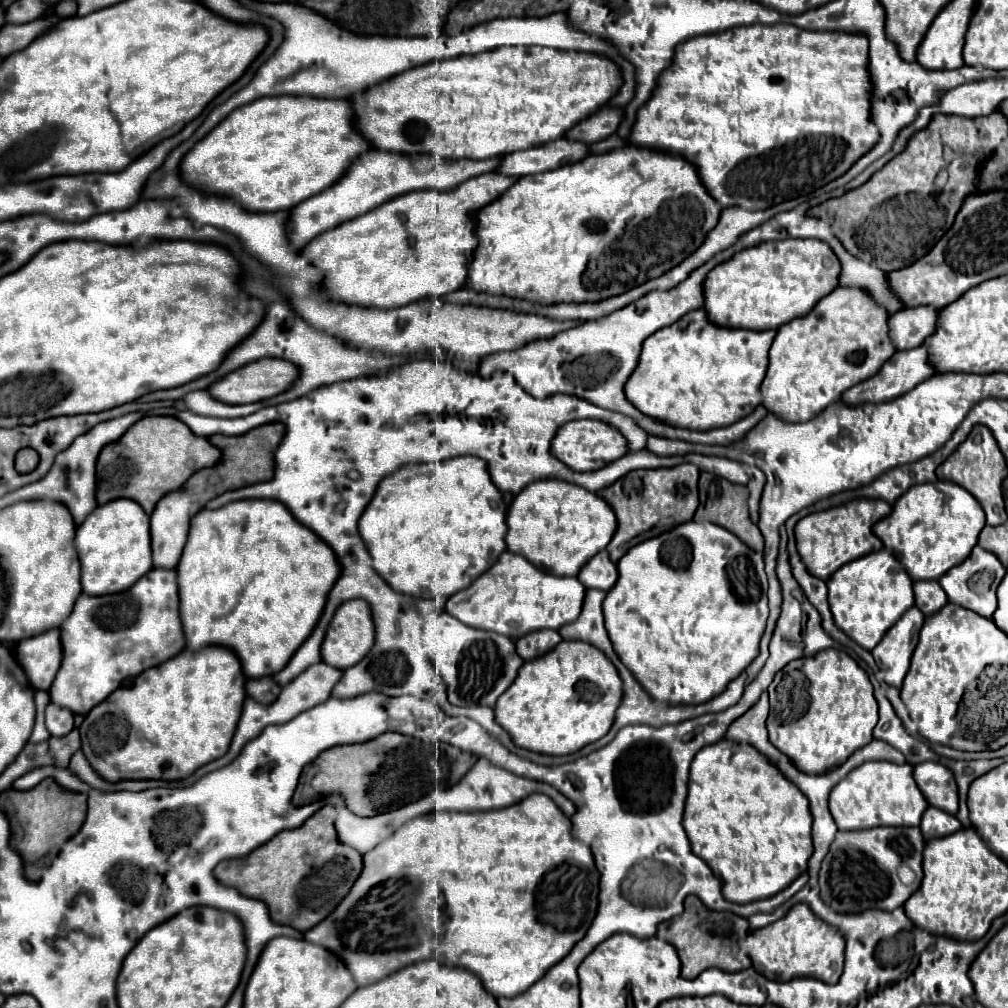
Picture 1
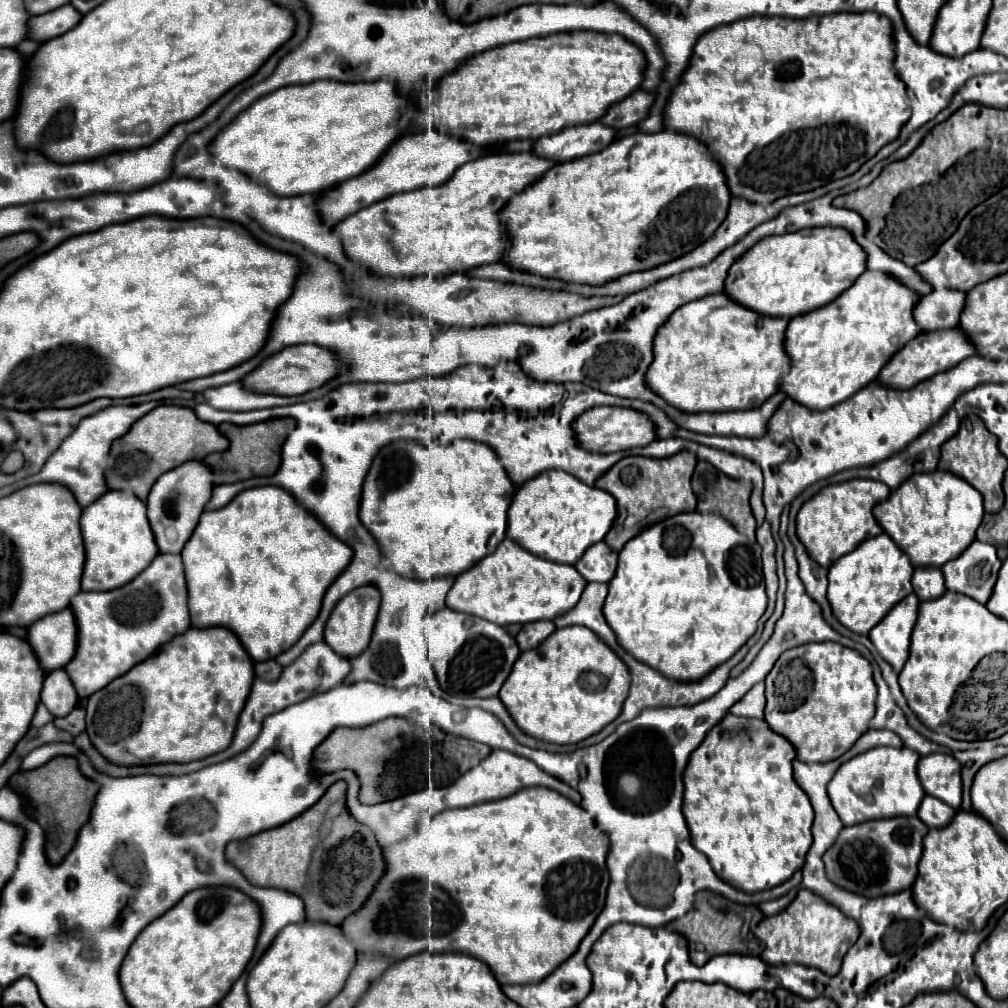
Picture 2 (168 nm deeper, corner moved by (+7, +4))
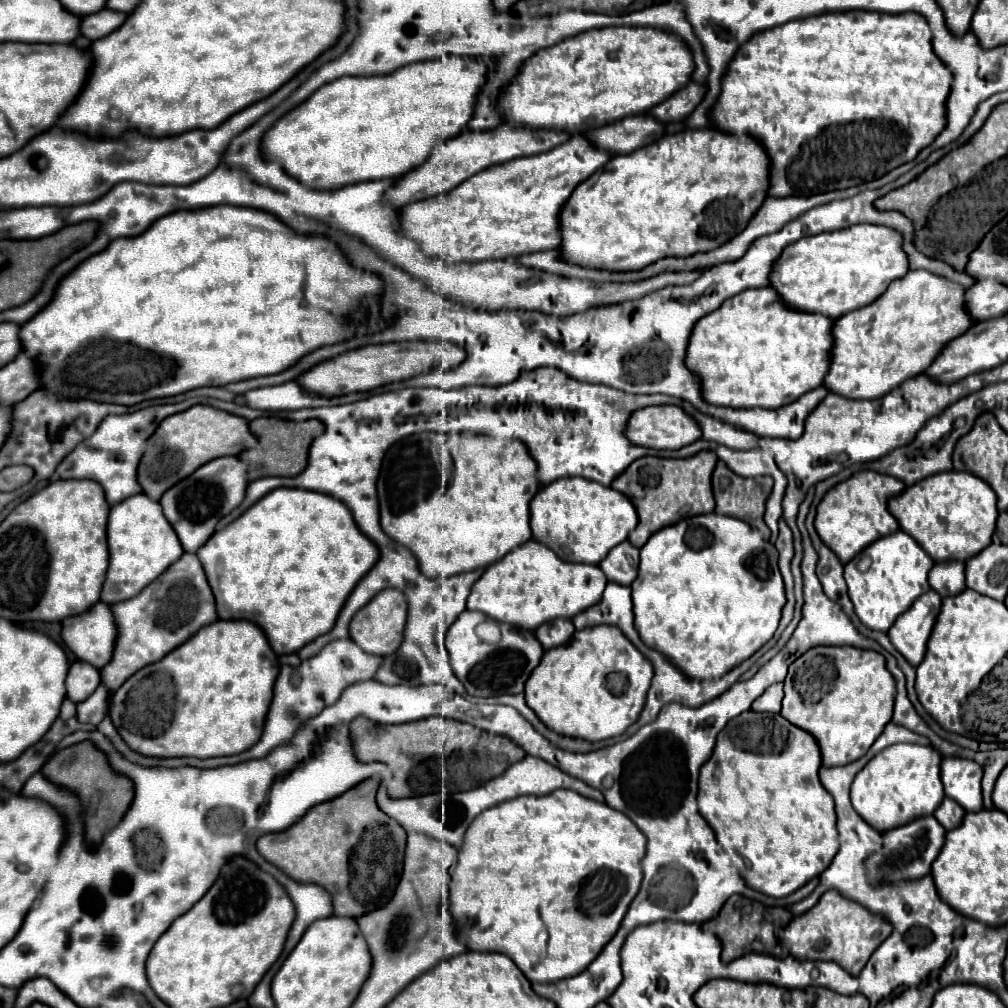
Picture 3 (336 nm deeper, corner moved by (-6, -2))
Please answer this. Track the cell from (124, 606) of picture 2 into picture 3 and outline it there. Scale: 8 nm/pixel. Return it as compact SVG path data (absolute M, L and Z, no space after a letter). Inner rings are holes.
M188 552L152 584L148 584L138 596L114 604L112 612L116 616L120 636L116 640L116 654L112 664L100 670L102 684L106 684L110 692L116 692L124 680L138 672L138 668L144 668L144 664L152 664L164 658L168 652L172 652L172 648L184 644L184 640L194 636L202 626L218 620L216 600L206 580L204 568L198 556Z

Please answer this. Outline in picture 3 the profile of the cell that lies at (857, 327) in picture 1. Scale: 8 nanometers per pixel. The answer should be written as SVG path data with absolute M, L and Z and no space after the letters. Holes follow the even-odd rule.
M912 270L902 280L892 282L888 290L872 304L840 316L832 332L836 346L832 348L832 358L834 358L832 368L824 380L826 388L834 394L852 400L870 400L870 398L886 396L904 380L922 374L950 340L962 336L978 322L968 314L964 304L964 294L966 294L964 286L944 276L938 276L928 270Z

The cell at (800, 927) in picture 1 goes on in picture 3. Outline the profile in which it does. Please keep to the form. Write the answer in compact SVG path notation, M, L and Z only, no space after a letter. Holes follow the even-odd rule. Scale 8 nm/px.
M828 890L812 910L796 916L786 928L778 932L778 936L788 946L794 958L834 960L852 976L856 976L862 972L872 952L886 940L890 932L892 924L884 916L872 914L868 908L842 896L838 890Z

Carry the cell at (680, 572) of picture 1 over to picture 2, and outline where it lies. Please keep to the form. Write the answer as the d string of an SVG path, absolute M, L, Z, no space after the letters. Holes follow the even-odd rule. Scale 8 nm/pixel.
M683 512L649 526L623 546L617 574L609 582L603 614L627 654L659 670L669 680L697 682L729 660L755 634L765 608L767 594L761 572L761 546L749 542L747 536L739 534L735 526L717 514Z

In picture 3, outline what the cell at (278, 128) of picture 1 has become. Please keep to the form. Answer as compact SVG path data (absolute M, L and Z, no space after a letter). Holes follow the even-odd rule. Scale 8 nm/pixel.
M442 56L438 60L424 60L424 62L414 62L408 66L402 66L396 72L384 74L384 76L348 76L348 78L338 78L336 82L324 84L322 88L318 88L304 104L300 104L298 108L294 108L290 114L286 114L284 118L280 118L280 122L276 122L262 138L262 152L266 160L278 162L290 176L294 176L296 180L318 188L318 190L334 190L334 188L342 188L348 184L356 184L356 182L366 182L366 180L386 180L386 178L398 178L408 174L410 170L414 170L416 166L420 166L430 152L434 150L438 140L448 140L458 136L468 122L474 116L474 108L476 108L476 98L482 90L482 86L488 80L490 74L490 64L484 60L474 60L474 58L462 58L462 56Z

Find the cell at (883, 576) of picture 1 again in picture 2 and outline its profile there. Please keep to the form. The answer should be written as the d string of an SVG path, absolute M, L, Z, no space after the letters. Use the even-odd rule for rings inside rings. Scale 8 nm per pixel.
M879 534L877 538L865 540L851 554L845 554L829 568L829 588L827 600L831 604L833 616L855 634L869 634L885 614L913 592L911 588L913 566L909 558L895 546L895 542Z

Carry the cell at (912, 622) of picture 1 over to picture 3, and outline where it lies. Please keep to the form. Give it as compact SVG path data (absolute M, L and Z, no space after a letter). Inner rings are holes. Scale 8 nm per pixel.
M928 590L888 630L894 648L912 666L918 666L924 660L926 642L930 638L936 616L940 612L940 604L942 604L942 596L936 590Z

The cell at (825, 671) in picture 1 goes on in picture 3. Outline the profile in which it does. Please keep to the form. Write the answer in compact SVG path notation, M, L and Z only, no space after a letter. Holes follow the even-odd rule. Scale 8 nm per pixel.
M816 646L804 652L804 656L800 656L788 670L788 676L784 680L782 716L816 736L822 748L824 766L842 766L864 756L874 740L882 734L884 726L892 718L894 696L896 682L894 676L888 672L882 654L854 646Z

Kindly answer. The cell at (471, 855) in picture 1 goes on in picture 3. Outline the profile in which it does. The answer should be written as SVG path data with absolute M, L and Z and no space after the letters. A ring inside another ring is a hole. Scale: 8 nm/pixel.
M560 790L552 792L548 796L518 796L516 800L508 800L504 804L498 804L496 808L484 810L474 822L472 828L468 828L464 836L464 844L460 846L458 862L452 870L452 882L450 882L450 896L452 896L452 916L456 922L456 930L460 938L472 946L470 950L478 952L502 952L510 956L516 966L526 974L530 982L556 982L568 976L576 976L588 968L588 964L600 954L600 950L612 940L612 936L618 932L618 926L628 912L628 906L636 898L642 882L642 866L640 860L646 854L646 836L640 832L640 828L622 812L610 808L606 802L588 800L586 796L580 796L572 790Z

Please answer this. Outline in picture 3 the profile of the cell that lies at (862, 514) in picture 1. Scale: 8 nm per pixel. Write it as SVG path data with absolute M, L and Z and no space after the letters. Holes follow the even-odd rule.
M874 470L856 472L848 480L830 488L818 504L818 514L814 520L818 536L836 552L836 556L840 556L842 564L850 562L864 546L898 530L898 520L888 512L888 500L904 488L906 484L894 476L878 474Z

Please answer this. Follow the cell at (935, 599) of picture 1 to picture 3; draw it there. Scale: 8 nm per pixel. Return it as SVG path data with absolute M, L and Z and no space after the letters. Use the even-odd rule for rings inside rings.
M948 560L948 562L934 564L934 568L930 570L930 576L928 576L928 582L936 592L940 592L942 598L960 594L960 590L966 588L964 562Z

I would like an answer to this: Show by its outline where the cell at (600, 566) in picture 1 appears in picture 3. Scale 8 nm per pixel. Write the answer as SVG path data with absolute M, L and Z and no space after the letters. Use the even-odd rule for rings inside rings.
M626 540L624 544L612 548L612 552L600 562L600 568L604 568L604 574L608 576L610 582L630 586L638 574L638 562L640 550Z

